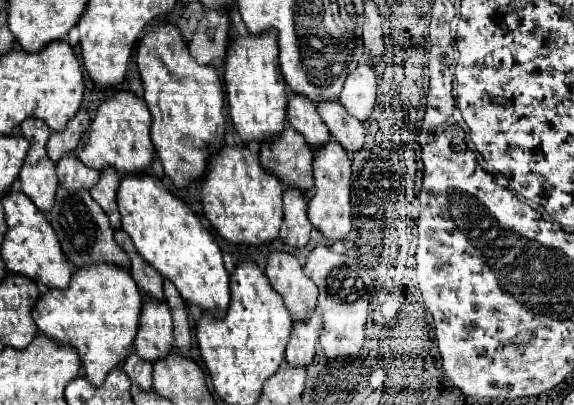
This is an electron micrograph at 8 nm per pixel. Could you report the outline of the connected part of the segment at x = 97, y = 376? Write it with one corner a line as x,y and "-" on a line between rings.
101,263
97,267
81,267
71,277
67,291
49,289
39,297
33,319
43,335
57,345
73,347
85,367
85,377
93,387
101,387
103,379
129,357
135,331
139,331
139,311
143,295
135,287
129,271
117,265

